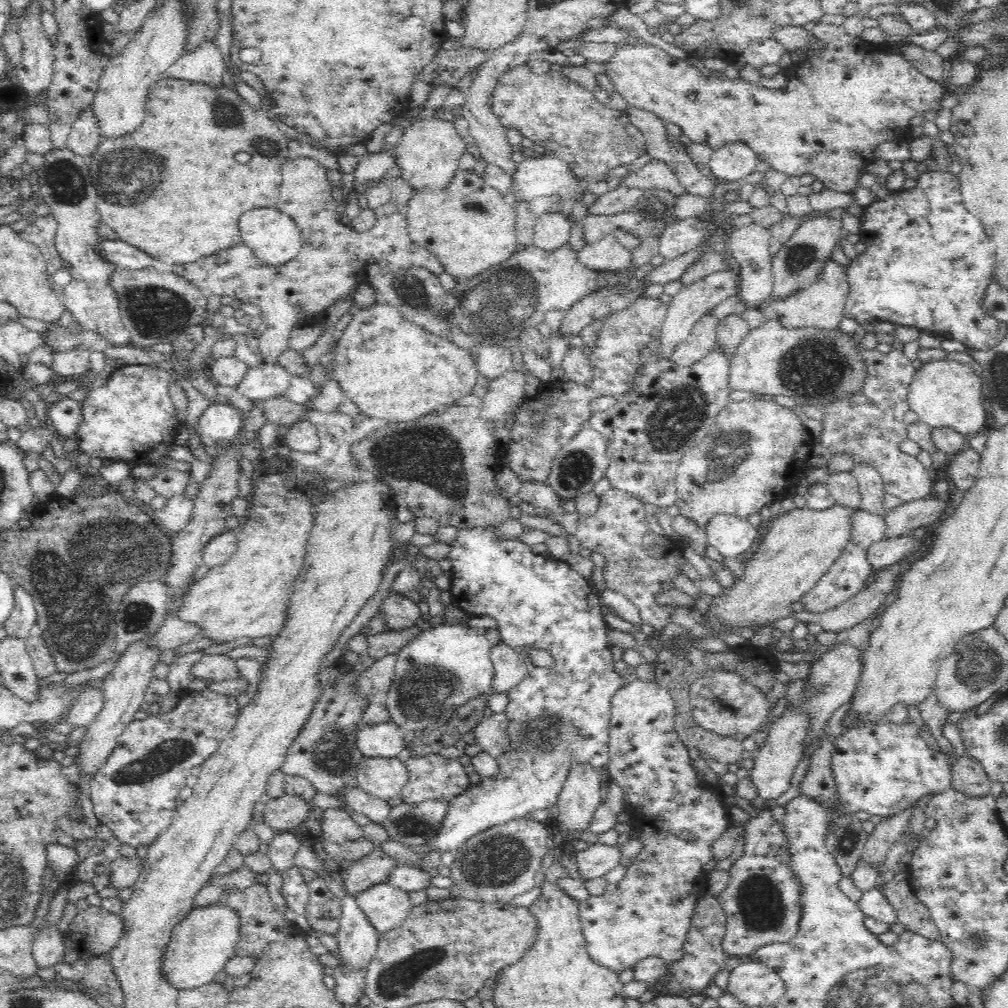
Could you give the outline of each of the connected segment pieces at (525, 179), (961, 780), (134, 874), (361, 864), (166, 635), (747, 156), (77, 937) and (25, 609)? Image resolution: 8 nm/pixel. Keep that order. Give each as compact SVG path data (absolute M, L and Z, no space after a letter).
M552 154L535 155L528 157L516 166L516 172L511 175L512 189L507 199L515 206L516 203L524 202L528 204L529 212L535 217L544 216L544 214L552 214L552 212L560 212L568 218L574 208L574 203L578 199L578 181L574 179L572 171L568 163L555 157Z
M964 754L953 762L952 788L968 796L986 796L990 792L991 778L979 760Z
M122 855L116 857L111 861L110 884L98 892L98 895L101 898L114 898L118 897L124 888L134 888L144 863L137 855L133 858Z
M375 848L345 868L347 872L347 879L343 882L345 892L356 898L375 884L387 882L396 865L396 861L381 848Z
M168 615L163 625L153 636L151 646L162 650L178 648L182 644L188 644L188 642L194 642L196 639L203 638L201 636L202 631L203 628L195 622L188 622L174 615Z
M741 142L726 143L713 152L708 168L718 180L737 183L744 182L748 174L756 172L756 162L758 157L748 145Z
M90 905L85 910L78 910L75 918L68 926L68 930L64 935L64 948L68 948L68 938L74 944L79 953L79 960L86 957L98 958L98 956L109 955L111 950L118 944L120 937L124 934L124 925L120 915L115 915L103 907Z
M15 587L15 607L5 622L7 636L25 641L36 630L37 612L32 595Z

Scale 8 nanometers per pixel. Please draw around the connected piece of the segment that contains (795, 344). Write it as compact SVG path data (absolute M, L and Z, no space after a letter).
M767 319L762 325L744 338L734 357L729 360L729 387L774 396L790 396L800 406L824 408L834 401L848 400L850 395L859 393L868 376L867 366L862 358L862 347L854 338L844 334L840 328L824 329L807 327L790 329L778 319Z

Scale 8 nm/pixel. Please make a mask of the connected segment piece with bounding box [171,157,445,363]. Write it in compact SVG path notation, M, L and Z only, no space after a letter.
M288 157L281 166L283 179L276 210L292 219L302 234L300 253L291 262L278 268L261 264L250 247L241 243L227 248L228 250L224 252L216 252L214 256L204 256L197 262L171 268L171 272L184 277L206 295L231 296L243 303L256 304L263 314L263 321L267 328L259 337L260 356L266 363L276 363L277 356L289 349L289 337L294 328L318 323L325 318L326 310L332 304L338 300L344 300L349 295L352 296L358 285L364 281L363 272L371 259L387 261L390 267L394 268L424 267L436 275L445 272L444 266L440 264L436 256L410 239L404 211L396 211L379 218L376 224L364 233L356 232L351 226L342 224L338 220L340 206L333 197L331 182L326 173L327 170L316 159L310 157Z

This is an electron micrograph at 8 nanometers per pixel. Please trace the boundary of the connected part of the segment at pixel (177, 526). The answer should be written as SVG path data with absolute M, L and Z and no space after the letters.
M184 494L174 495L167 499L161 509L150 511L153 523L164 533L173 536L173 532L180 532L186 528L193 513L192 499Z

